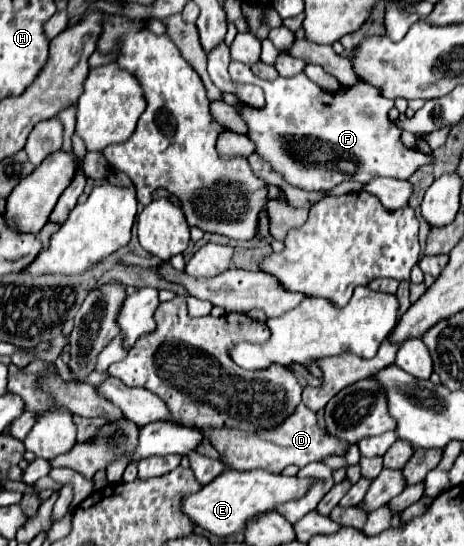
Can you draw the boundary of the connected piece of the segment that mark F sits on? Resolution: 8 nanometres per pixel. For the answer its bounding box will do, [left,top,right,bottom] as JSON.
[229,62,433,192]

